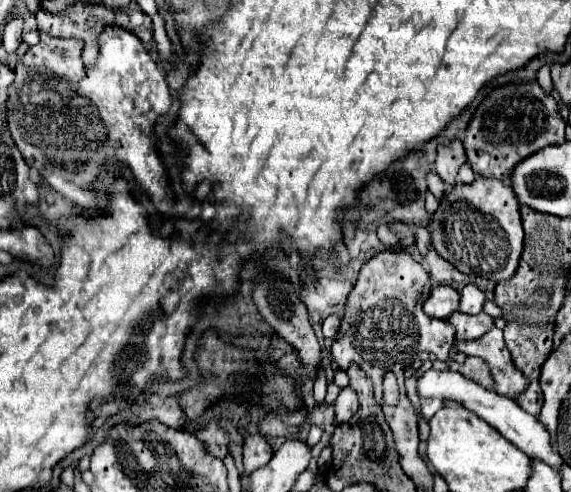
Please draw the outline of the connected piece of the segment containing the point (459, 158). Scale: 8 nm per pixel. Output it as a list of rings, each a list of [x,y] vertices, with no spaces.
[[[453,141],[449,147],[441,145],[439,153],[437,153],[437,161],[435,161],[435,173],[447,185],[453,187],[455,179],[457,179],[457,171],[465,161],[467,161],[467,157],[465,157],[465,149],[463,149],[461,141]]]

